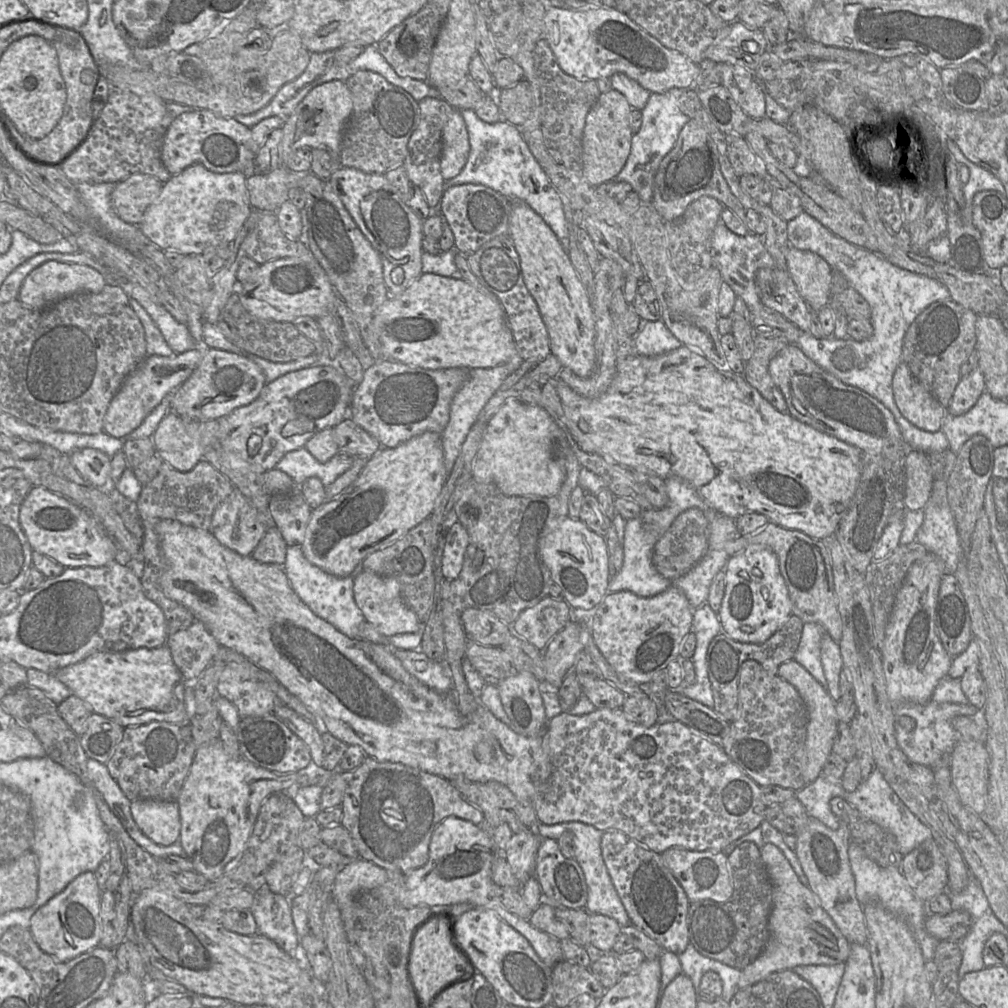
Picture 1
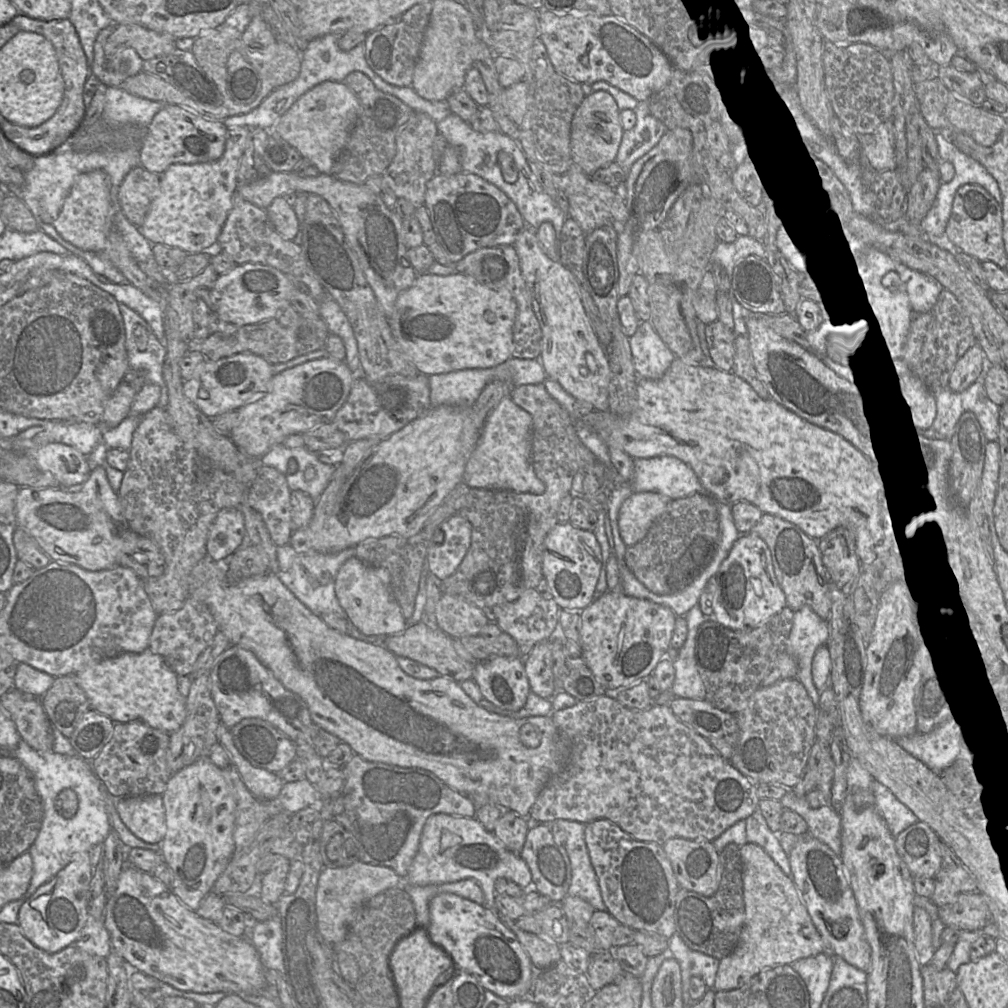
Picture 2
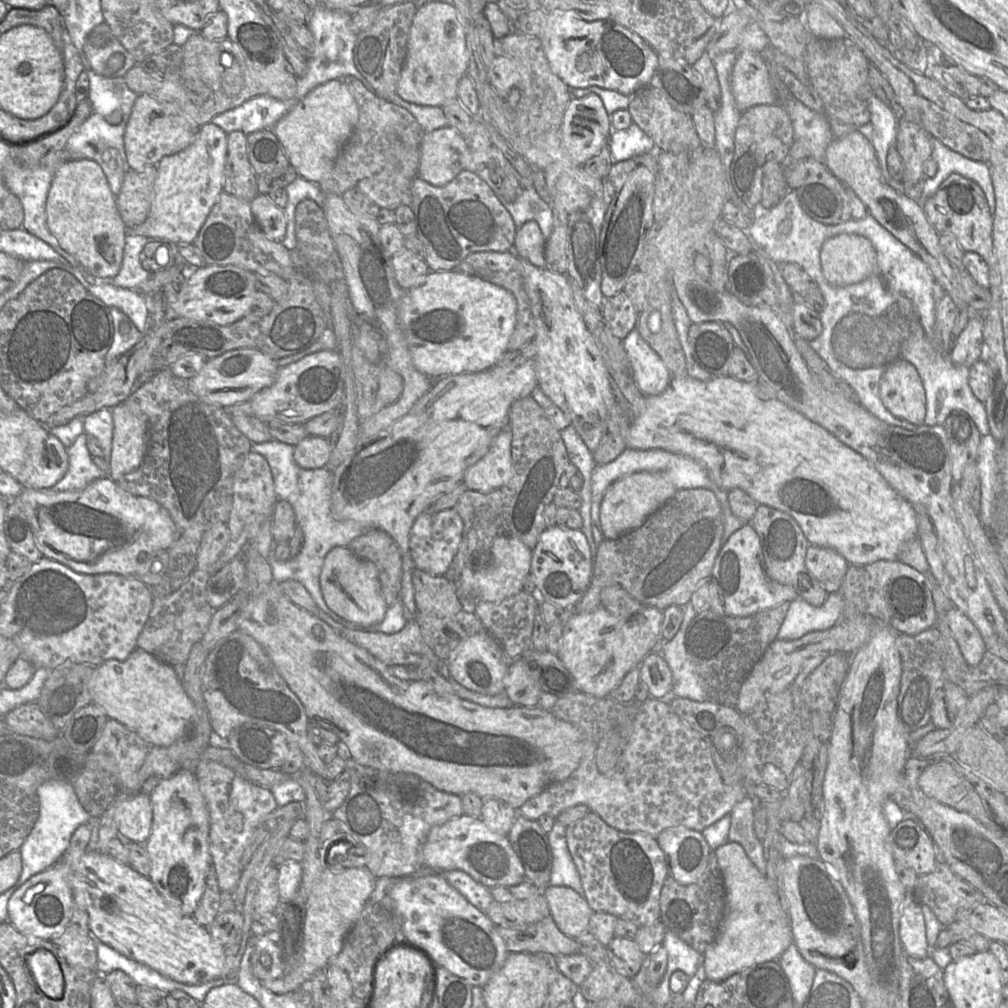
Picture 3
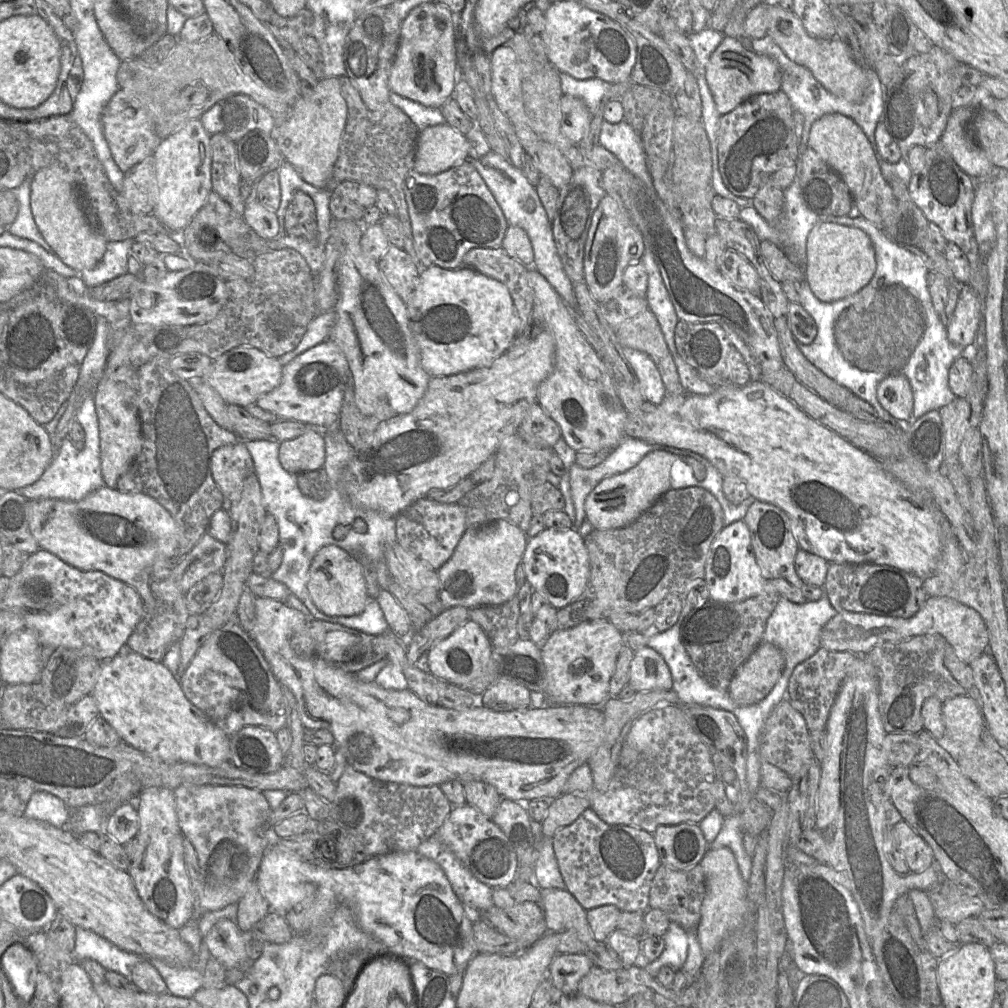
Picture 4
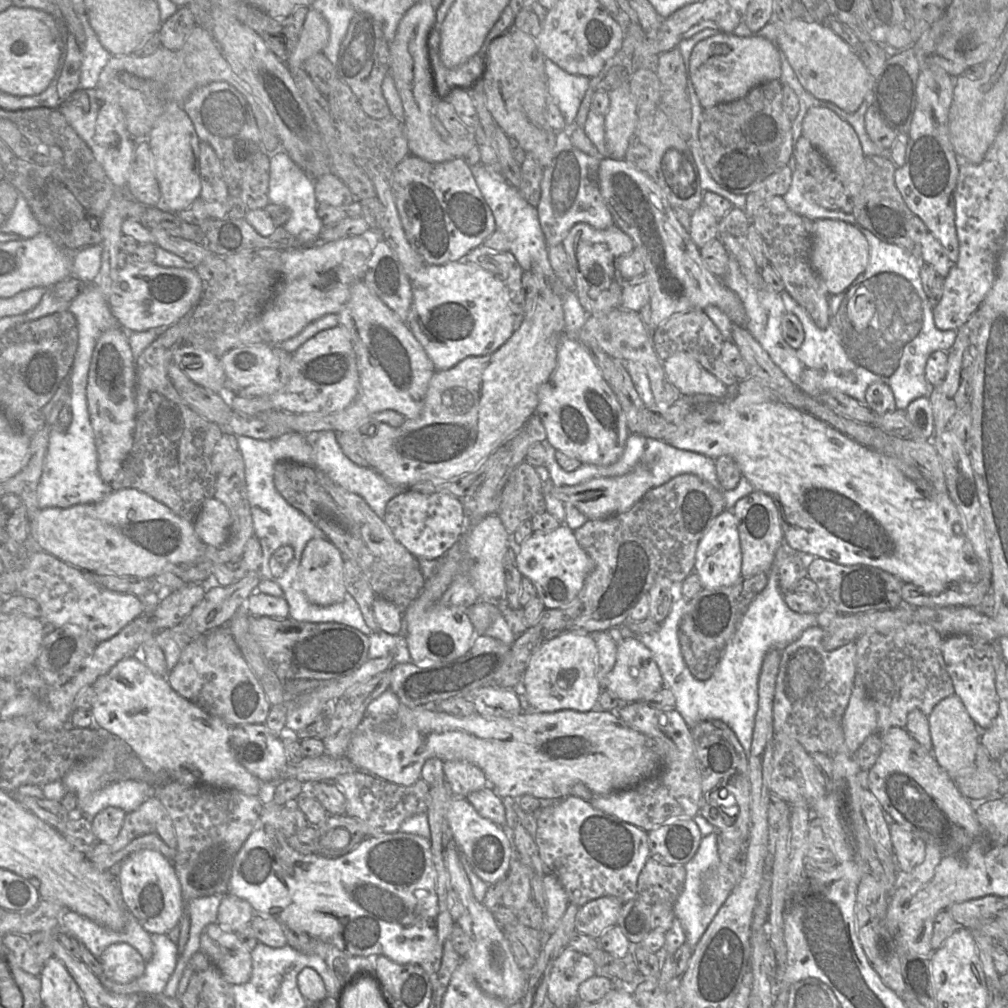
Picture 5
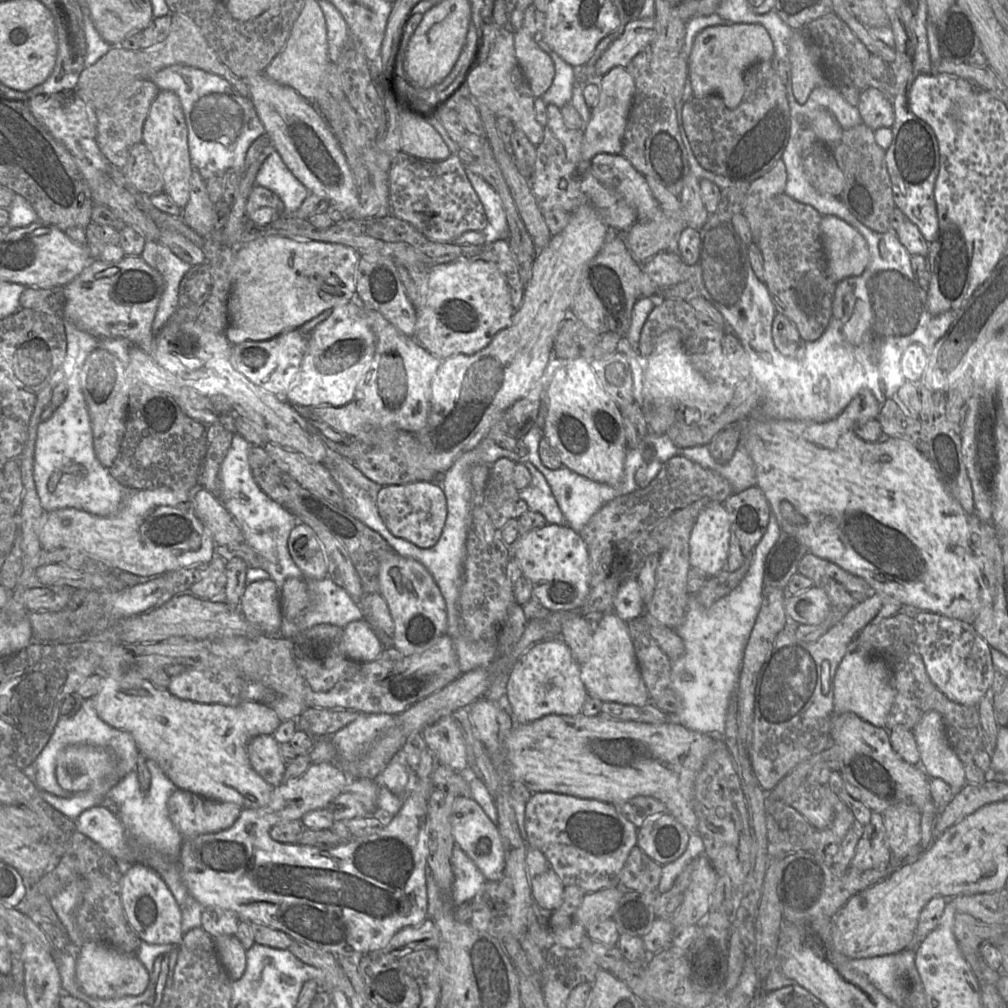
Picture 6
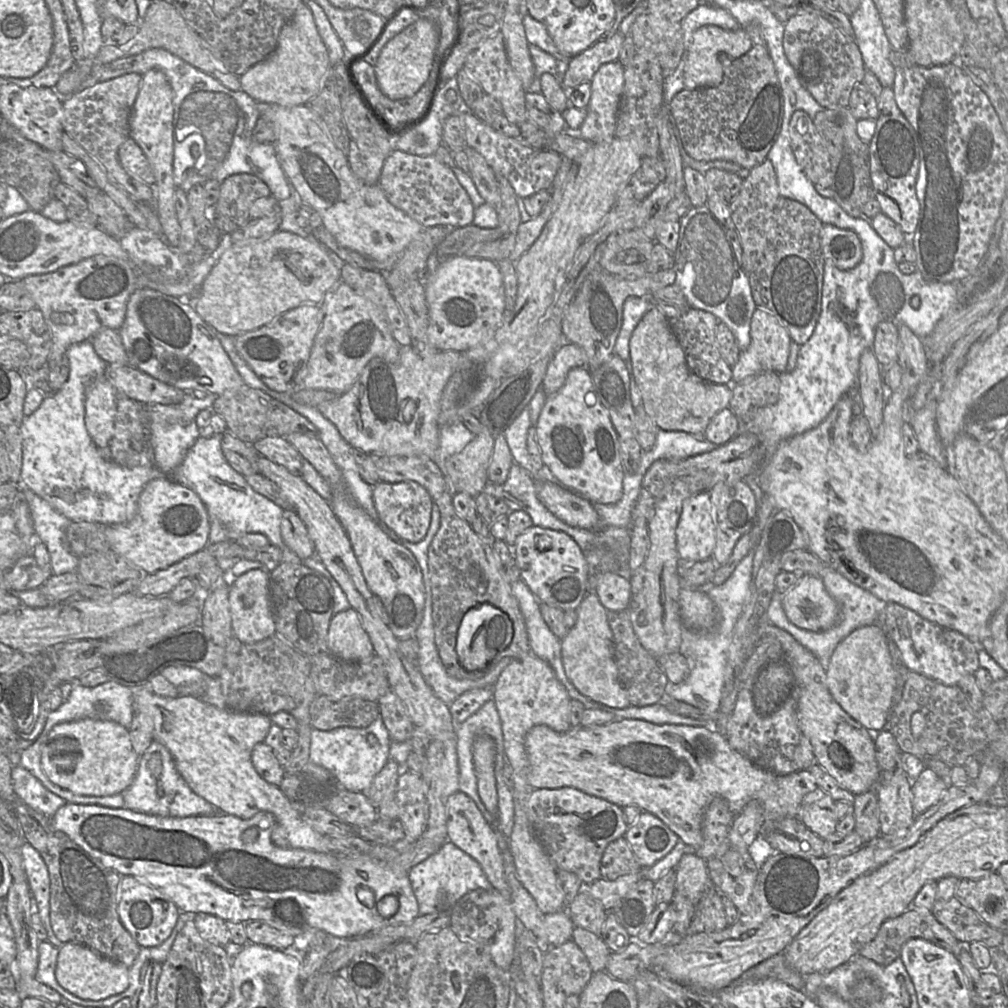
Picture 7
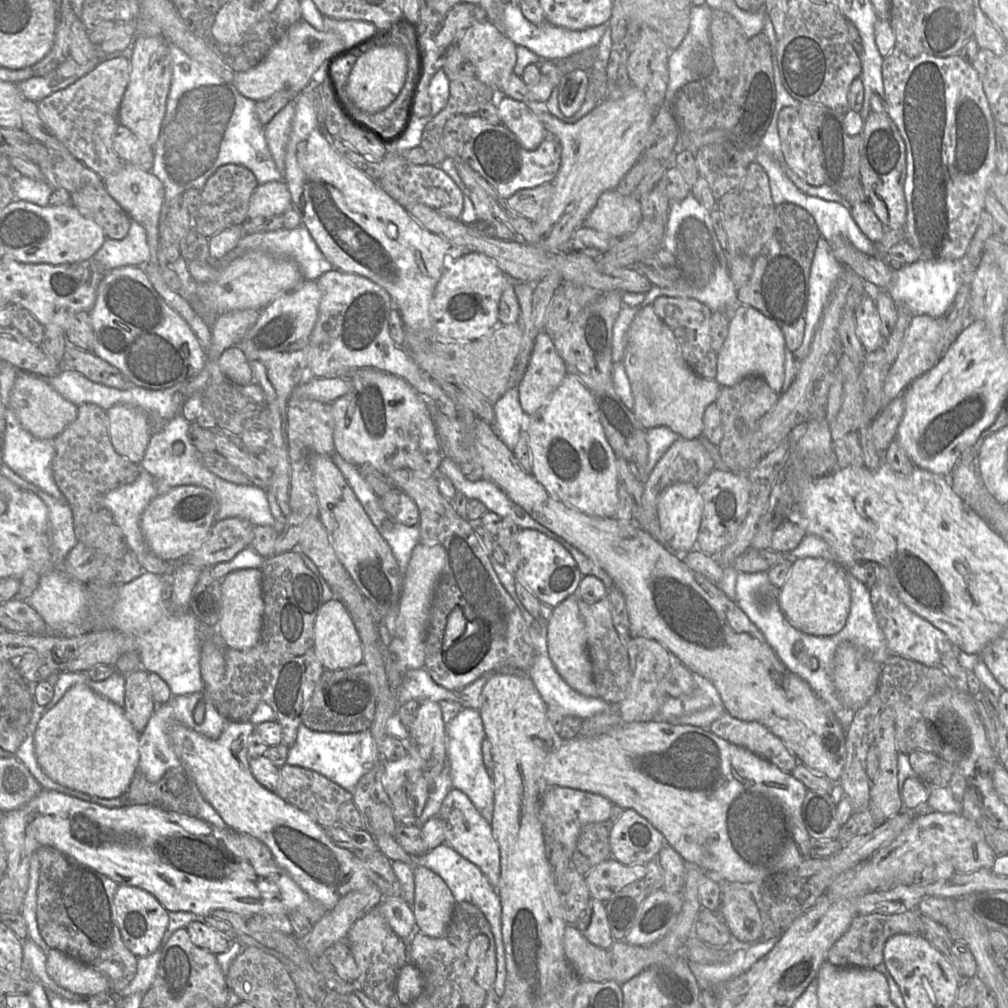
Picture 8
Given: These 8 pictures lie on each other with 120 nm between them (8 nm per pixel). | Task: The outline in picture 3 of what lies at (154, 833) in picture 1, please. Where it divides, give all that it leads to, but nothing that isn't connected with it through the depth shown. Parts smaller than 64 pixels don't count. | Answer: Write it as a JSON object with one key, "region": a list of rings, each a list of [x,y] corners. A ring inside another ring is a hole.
{"region":[[[149,794],[117,799],[113,805],[118,832],[134,842],[145,843],[150,836],[153,820]]]}

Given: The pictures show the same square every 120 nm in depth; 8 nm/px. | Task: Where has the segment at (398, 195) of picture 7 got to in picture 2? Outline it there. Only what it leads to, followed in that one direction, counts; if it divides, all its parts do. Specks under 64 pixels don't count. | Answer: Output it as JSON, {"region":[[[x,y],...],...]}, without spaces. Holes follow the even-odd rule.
{"region":[[[460,172],[446,176],[439,173],[427,183],[424,206],[427,208],[436,242],[451,264],[484,247],[512,245],[525,222],[511,199],[478,175]]]}

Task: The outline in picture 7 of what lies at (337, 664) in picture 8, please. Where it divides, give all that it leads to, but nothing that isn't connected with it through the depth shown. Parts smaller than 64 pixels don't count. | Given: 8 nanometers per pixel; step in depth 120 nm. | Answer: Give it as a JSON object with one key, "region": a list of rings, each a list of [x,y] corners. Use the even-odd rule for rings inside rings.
{"region":[[[352,608],[334,614],[328,631],[329,651],[346,662],[365,662],[374,654],[373,645]]]}

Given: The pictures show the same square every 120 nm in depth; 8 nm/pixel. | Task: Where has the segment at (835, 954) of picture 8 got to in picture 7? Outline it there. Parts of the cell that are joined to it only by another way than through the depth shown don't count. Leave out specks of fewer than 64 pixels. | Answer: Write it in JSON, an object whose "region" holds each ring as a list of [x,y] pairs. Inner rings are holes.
{"region":[[[912,906],[900,916],[884,921],[874,939],[865,944],[860,949],[858,955],[873,960],[879,965],[887,966],[899,959],[902,946],[908,940],[914,938],[932,942],[933,944],[952,952],[954,955],[958,955],[961,951],[966,950],[965,944],[967,943],[958,941],[947,928],[935,919],[931,911]]]}

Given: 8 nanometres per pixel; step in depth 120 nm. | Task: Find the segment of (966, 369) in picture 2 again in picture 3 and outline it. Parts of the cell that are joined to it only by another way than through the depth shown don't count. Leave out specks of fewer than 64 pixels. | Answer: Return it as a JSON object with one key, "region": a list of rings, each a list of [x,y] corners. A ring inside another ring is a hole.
{"region":[[[972,313],[963,331],[953,341],[950,360],[956,365],[970,368],[981,359],[982,335],[981,315]]]}

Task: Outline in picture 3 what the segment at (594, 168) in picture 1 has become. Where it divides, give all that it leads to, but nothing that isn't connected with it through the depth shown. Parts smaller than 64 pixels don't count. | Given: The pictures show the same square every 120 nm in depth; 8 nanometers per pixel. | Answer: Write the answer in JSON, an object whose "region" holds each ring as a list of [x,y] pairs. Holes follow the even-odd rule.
{"region":[[[595,93],[582,97],[572,97],[562,122],[562,140],[572,159],[581,165],[597,156],[603,147],[609,144],[609,137],[613,127],[611,115],[605,109],[602,99]]]}

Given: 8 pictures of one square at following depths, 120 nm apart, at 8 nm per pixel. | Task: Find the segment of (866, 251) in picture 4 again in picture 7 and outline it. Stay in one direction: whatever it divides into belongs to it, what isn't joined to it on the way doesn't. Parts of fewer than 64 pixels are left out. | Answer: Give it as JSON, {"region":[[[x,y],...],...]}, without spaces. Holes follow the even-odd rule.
{"region":[[[823,224],[820,244],[825,261],[840,270],[856,267],[863,259],[863,249],[858,235],[847,229]]]}

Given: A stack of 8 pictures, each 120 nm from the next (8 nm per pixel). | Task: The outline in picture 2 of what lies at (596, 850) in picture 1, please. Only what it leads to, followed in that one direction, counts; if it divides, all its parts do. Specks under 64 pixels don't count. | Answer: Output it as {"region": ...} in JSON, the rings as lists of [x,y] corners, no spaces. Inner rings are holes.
{"region":[[[555,820],[545,823],[531,822],[531,824],[544,824],[548,828],[556,825],[565,831],[564,849],[570,861],[572,874],[569,894],[585,900],[596,911],[607,911],[585,843],[584,831],[586,824],[570,820]]]}

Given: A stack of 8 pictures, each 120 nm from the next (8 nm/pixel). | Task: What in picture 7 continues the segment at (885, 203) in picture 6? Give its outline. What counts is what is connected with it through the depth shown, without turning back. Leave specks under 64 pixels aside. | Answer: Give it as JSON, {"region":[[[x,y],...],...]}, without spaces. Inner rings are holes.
{"region":[[[824,108],[812,117],[822,139],[826,159],[834,182],[830,189],[834,200],[851,216],[870,221],[881,212],[872,186],[869,166],[869,146],[857,134],[857,119],[848,109]]]}

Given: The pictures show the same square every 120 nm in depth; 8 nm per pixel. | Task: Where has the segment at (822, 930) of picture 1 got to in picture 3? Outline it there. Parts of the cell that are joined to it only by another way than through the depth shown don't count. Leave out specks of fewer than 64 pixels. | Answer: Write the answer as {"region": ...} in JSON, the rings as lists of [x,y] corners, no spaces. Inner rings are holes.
{"region":[[[726,842],[714,851],[726,890],[725,913],[713,943],[705,950],[706,977],[724,981],[757,964],[778,960],[793,944],[790,919],[778,891],[769,883],[737,842]]]}

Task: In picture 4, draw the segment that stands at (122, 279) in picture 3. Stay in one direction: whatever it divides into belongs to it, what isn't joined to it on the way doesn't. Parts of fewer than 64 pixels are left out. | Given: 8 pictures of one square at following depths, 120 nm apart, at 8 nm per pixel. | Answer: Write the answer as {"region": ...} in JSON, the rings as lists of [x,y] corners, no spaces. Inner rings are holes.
{"region":[[[133,239],[108,242],[101,261],[94,268],[83,270],[78,275],[88,287],[93,287],[127,273],[133,242]]]}

